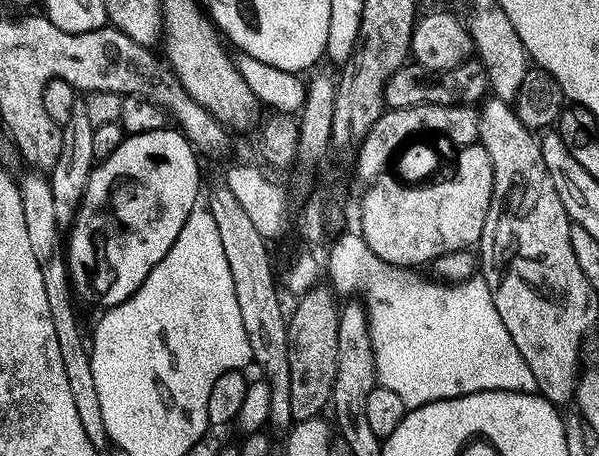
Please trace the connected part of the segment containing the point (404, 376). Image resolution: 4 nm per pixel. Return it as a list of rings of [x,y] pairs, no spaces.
[[[359,230],[347,231],[340,233],[345,235],[338,236],[328,251],[326,277],[341,296],[360,297],[356,295],[364,294],[362,303],[368,317],[379,386],[398,393],[408,409],[475,391],[536,391],[534,373],[530,373],[530,365],[522,361],[522,353],[518,353],[514,341],[510,341],[510,333],[506,333],[506,325],[502,325],[502,317],[498,317],[498,309],[494,309],[494,297],[483,277],[436,283],[419,279],[415,270],[391,267],[381,261],[364,244]]]

